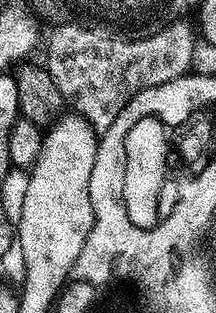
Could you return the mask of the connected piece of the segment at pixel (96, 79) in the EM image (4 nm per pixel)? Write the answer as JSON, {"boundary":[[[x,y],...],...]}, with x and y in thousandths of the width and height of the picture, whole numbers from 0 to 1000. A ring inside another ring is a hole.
{"boundary":[[[352,67],[282,70],[259,80],[278,86],[250,89],[227,112],[218,102],[218,227],[306,319],[310,339],[394,380],[444,425],[509,412],[509,399],[528,399],[528,374],[546,374],[546,361],[565,361],[574,339],[639,297],[657,297],[657,284],[694,284],[713,272],[769,272],[769,259],[806,259],[894,224],[889,185],[917,134],[912,102],[894,77],[884,86],[870,73],[792,73],[662,118],[523,118],[477,96],[431,93],[421,83],[375,80]]]}

